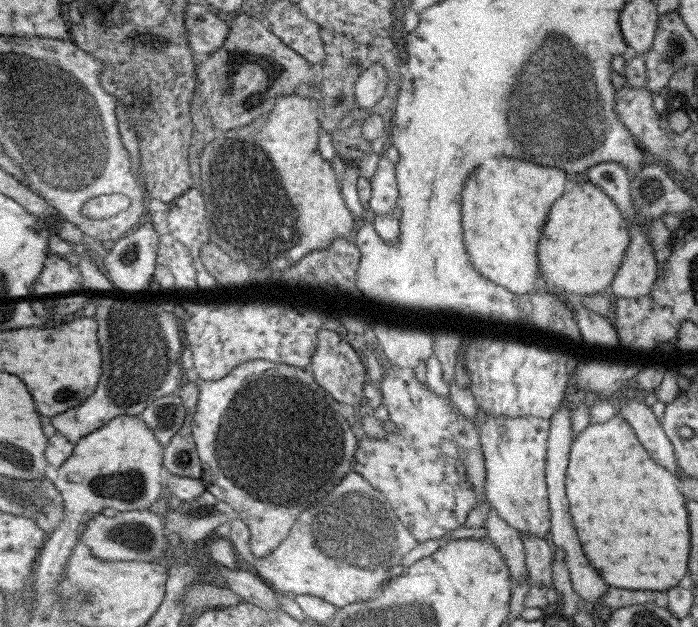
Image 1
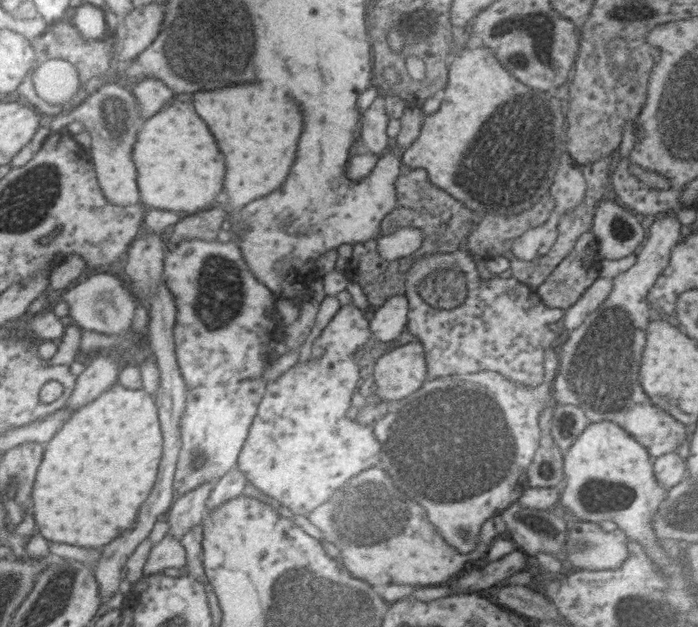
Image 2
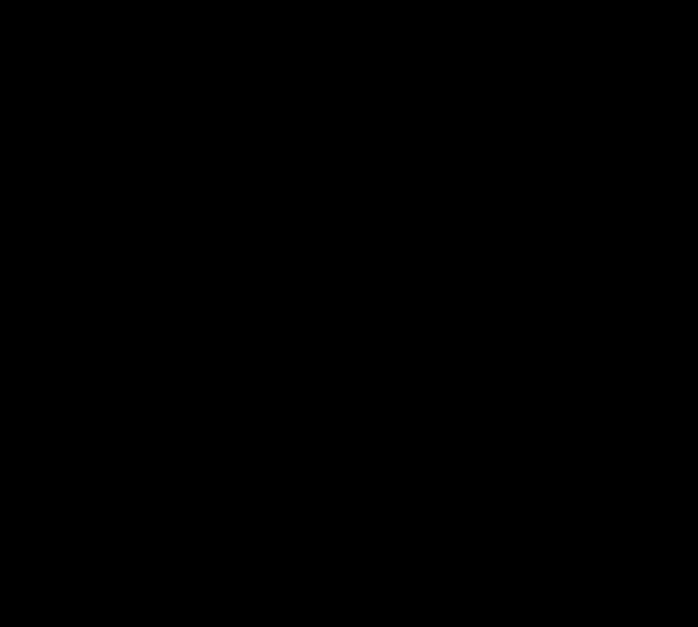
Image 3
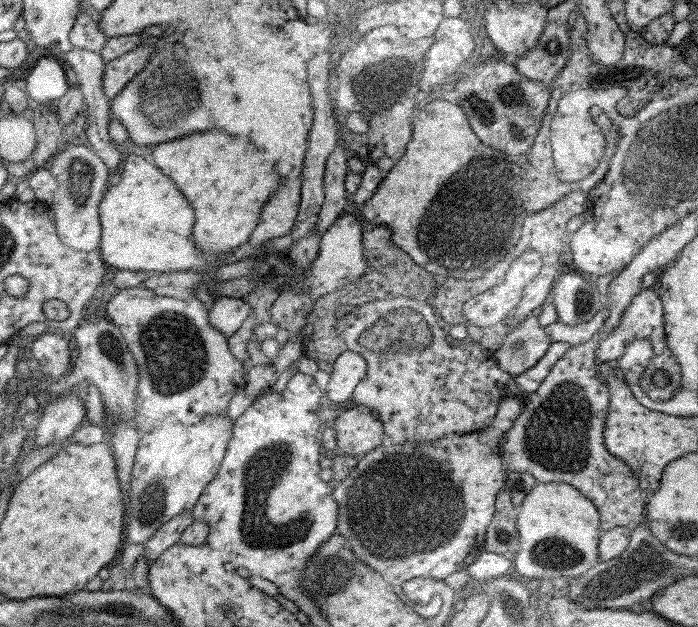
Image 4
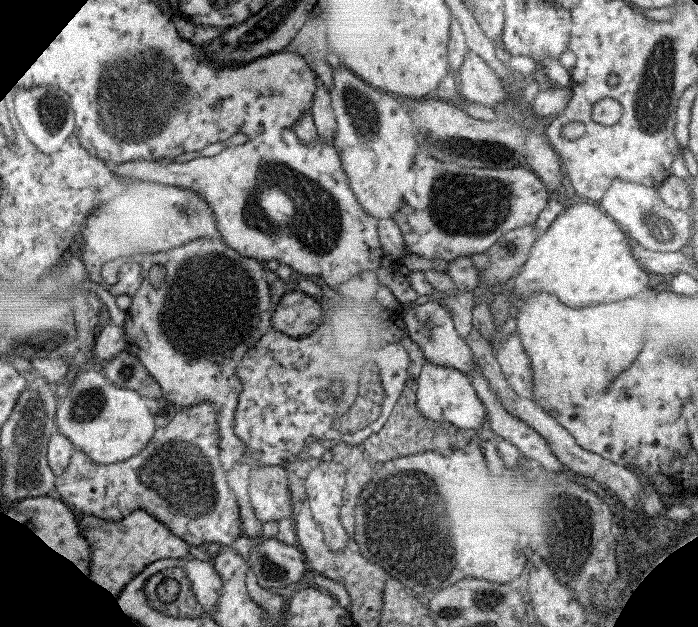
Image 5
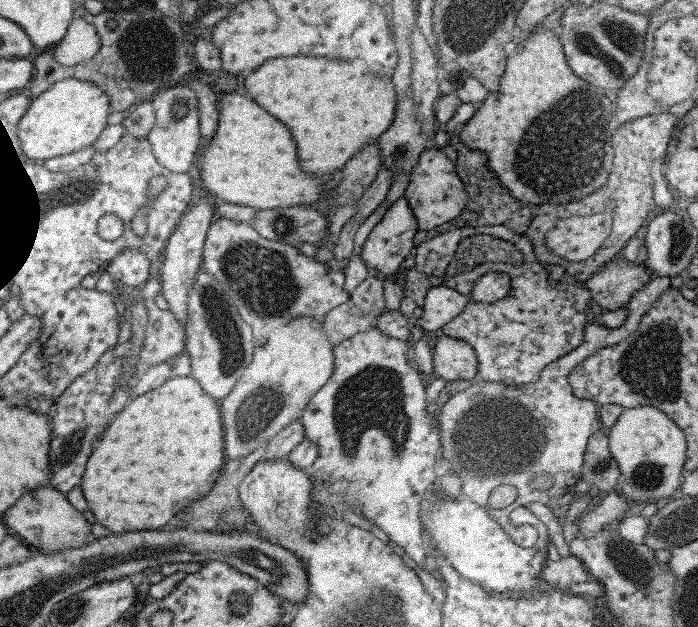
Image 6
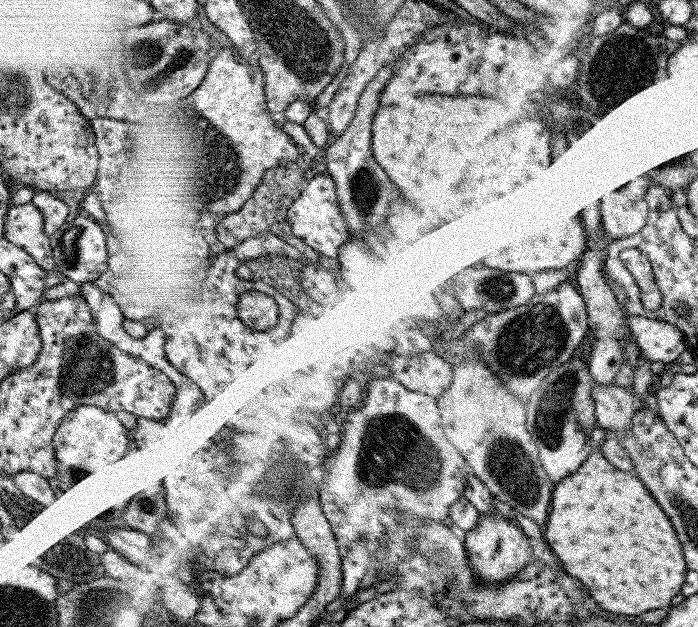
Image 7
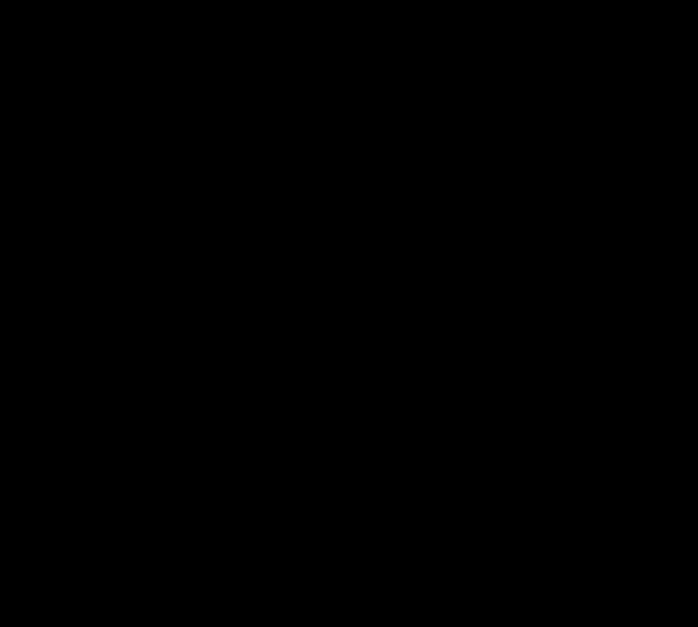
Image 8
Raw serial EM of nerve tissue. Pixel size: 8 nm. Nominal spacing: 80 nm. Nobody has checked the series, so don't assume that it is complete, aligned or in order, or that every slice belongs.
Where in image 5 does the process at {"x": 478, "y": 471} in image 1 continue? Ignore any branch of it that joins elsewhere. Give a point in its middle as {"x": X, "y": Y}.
{"x": 275, "y": 196}

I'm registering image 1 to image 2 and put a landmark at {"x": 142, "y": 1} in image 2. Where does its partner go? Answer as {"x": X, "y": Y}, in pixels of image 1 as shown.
{"x": 625, "y": 77}

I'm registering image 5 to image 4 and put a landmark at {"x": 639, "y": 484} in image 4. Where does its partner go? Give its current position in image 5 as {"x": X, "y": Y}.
{"x": 94, "y": 510}

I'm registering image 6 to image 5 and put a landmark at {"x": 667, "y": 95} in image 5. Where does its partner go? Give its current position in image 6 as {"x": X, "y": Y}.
{"x": 58, "y": 184}

